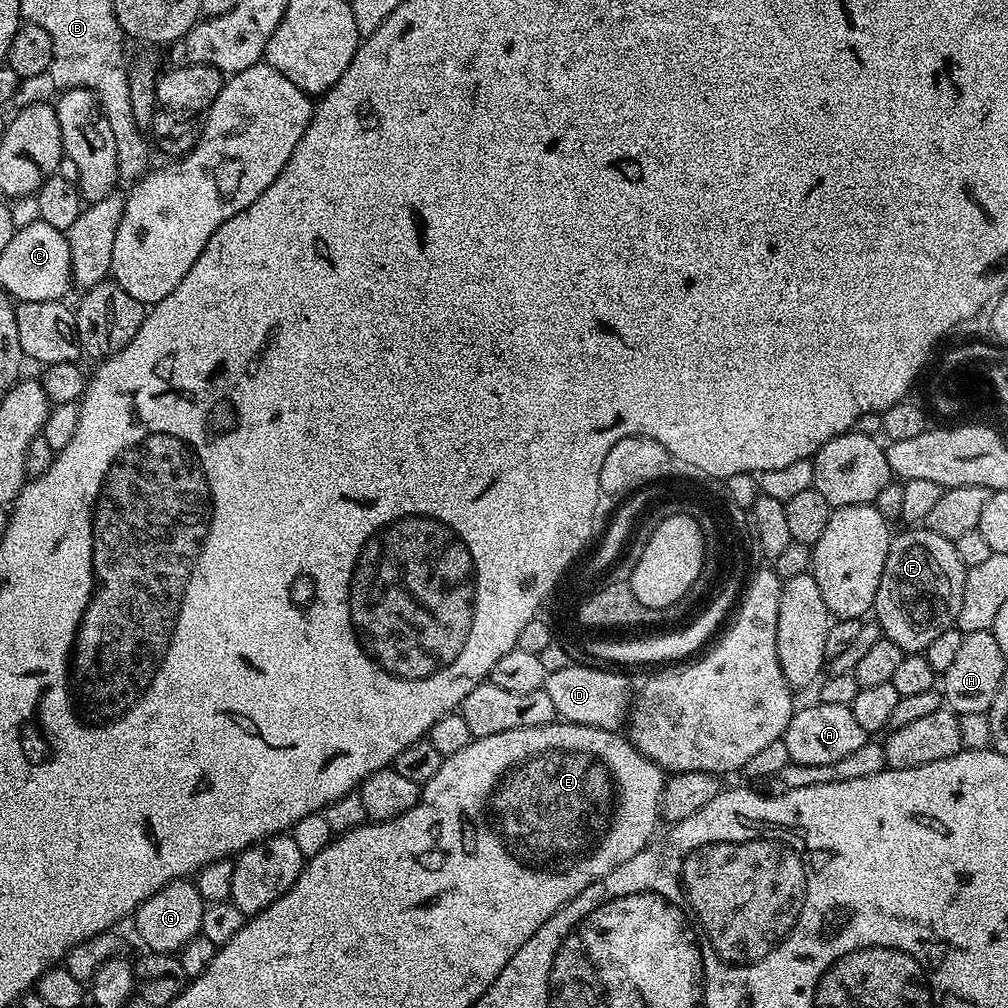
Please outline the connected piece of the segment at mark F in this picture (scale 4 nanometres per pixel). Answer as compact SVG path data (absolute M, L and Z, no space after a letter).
M912 526L899 536L893 535L892 545L888 547L886 554L886 566L882 570L882 582L878 582L878 594L874 605L874 620L879 624L883 639L894 642L894 646L898 646L905 654L920 654L930 646L930 642L934 642L934 638L938 638L938 634L942 634L945 630L953 627L958 618L958 610L962 610L962 590L966 586L966 569L962 558L958 558L958 550L955 543L946 538L942 538L942 534L934 534L934 530L923 526Z

